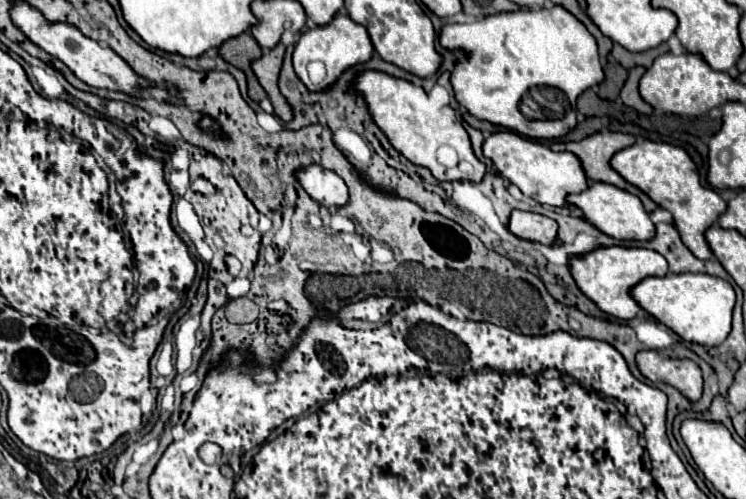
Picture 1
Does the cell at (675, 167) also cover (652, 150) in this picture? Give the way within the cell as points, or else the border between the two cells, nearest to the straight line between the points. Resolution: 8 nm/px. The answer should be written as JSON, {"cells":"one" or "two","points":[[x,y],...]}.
{"cells":"one","points":[[662,161]]}

